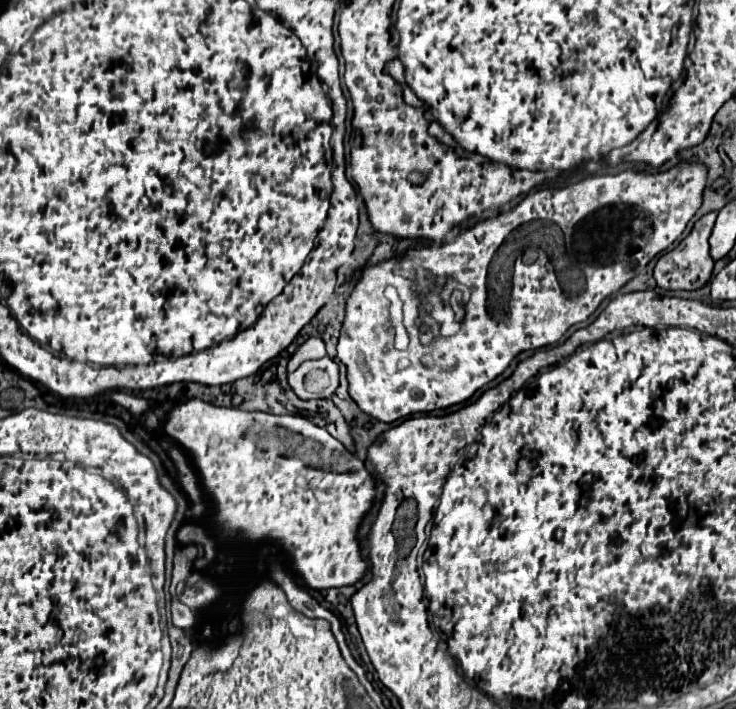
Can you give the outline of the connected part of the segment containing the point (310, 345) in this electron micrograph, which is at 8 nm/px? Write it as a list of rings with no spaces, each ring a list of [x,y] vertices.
[[[308,338],[302,346],[298,346],[298,350],[294,352],[294,356],[288,362],[288,372],[294,372],[304,360],[316,360],[326,356],[326,348],[324,348],[324,340],[322,338]]]

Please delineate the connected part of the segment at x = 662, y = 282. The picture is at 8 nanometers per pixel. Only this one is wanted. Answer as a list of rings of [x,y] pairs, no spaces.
[[[718,212],[704,214],[694,224],[692,232],[682,242],[678,242],[678,246],[674,250],[670,250],[668,254],[662,254],[658,258],[658,262],[654,266],[654,278],[656,278],[656,282],[658,282],[660,288],[664,288],[664,290],[696,290],[696,288],[700,288],[710,278],[714,260],[710,256],[708,238],[710,238],[710,232],[712,232],[716,216],[718,216]]]

